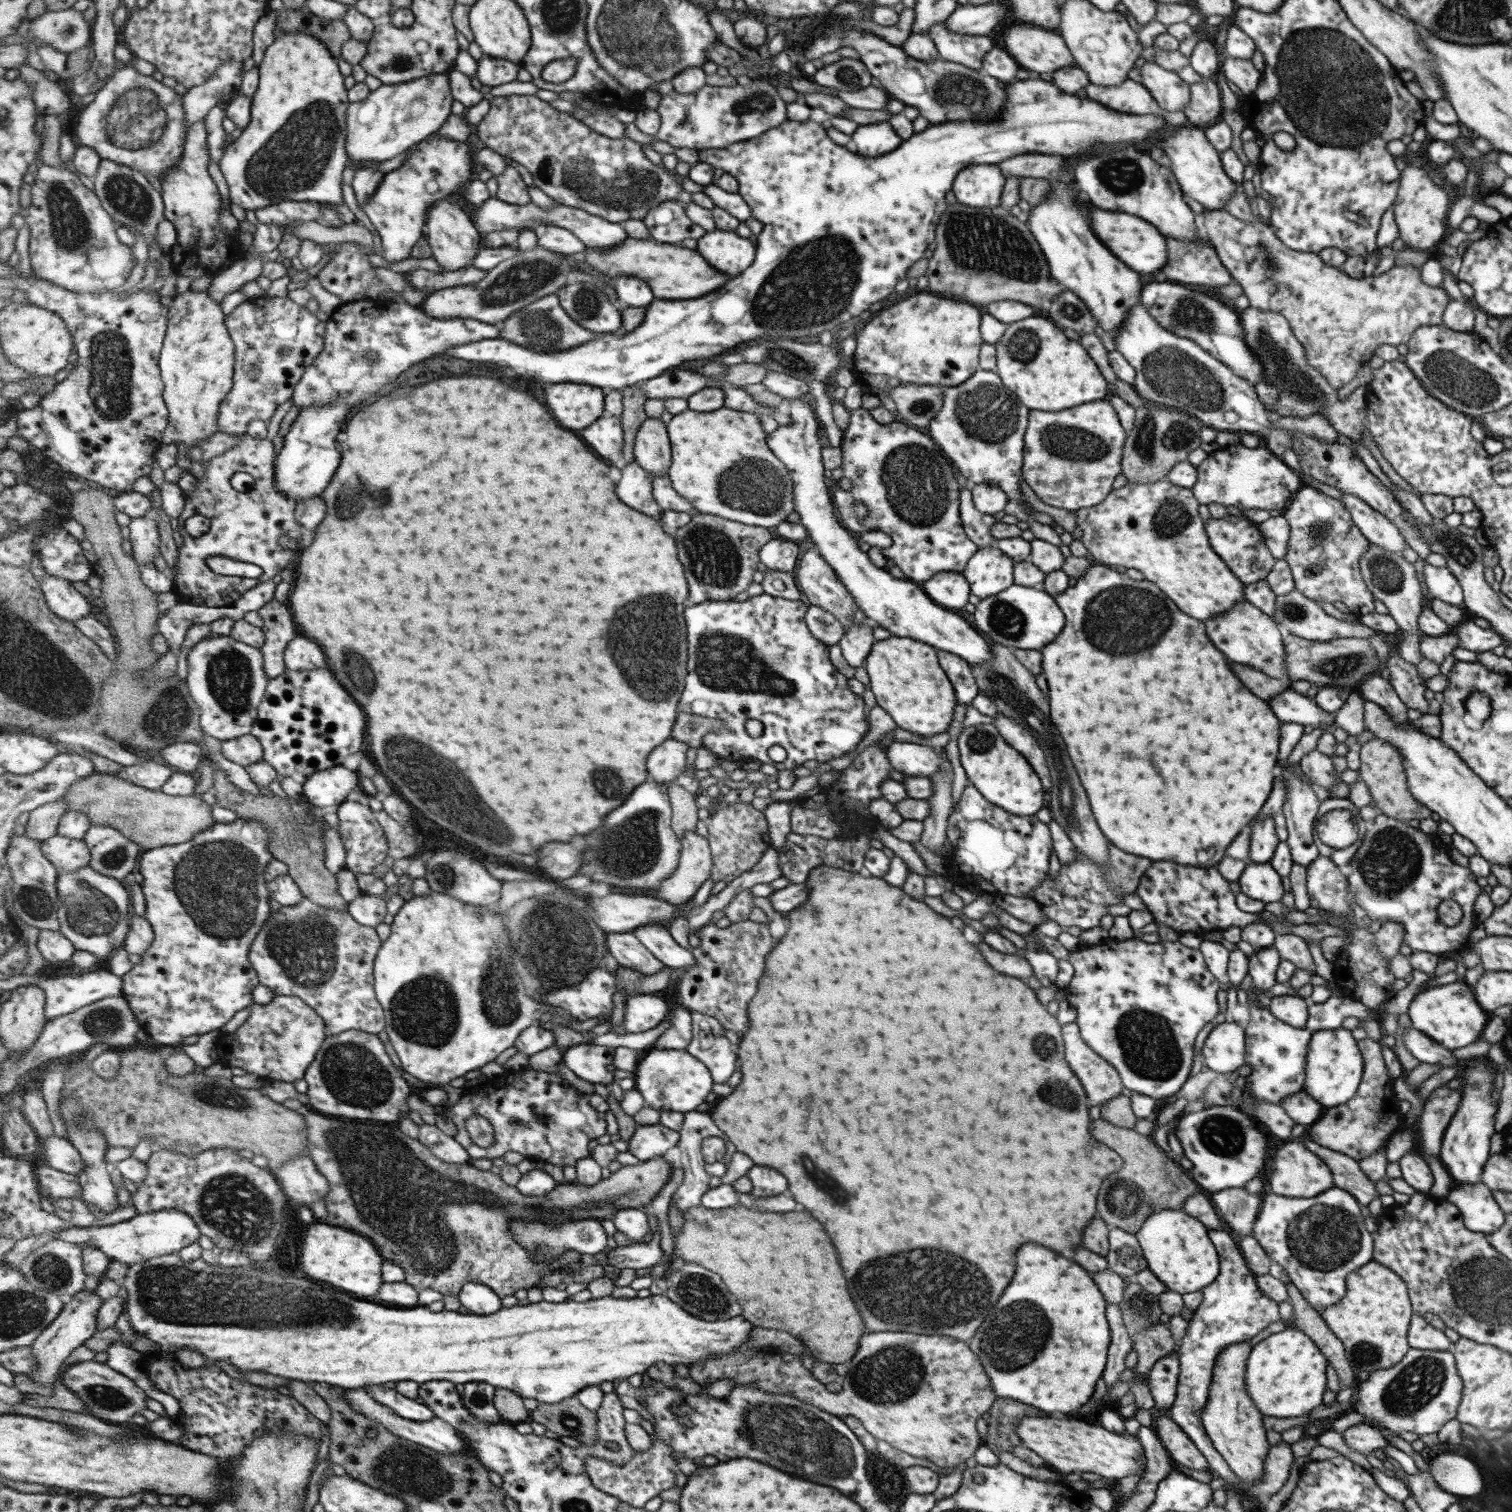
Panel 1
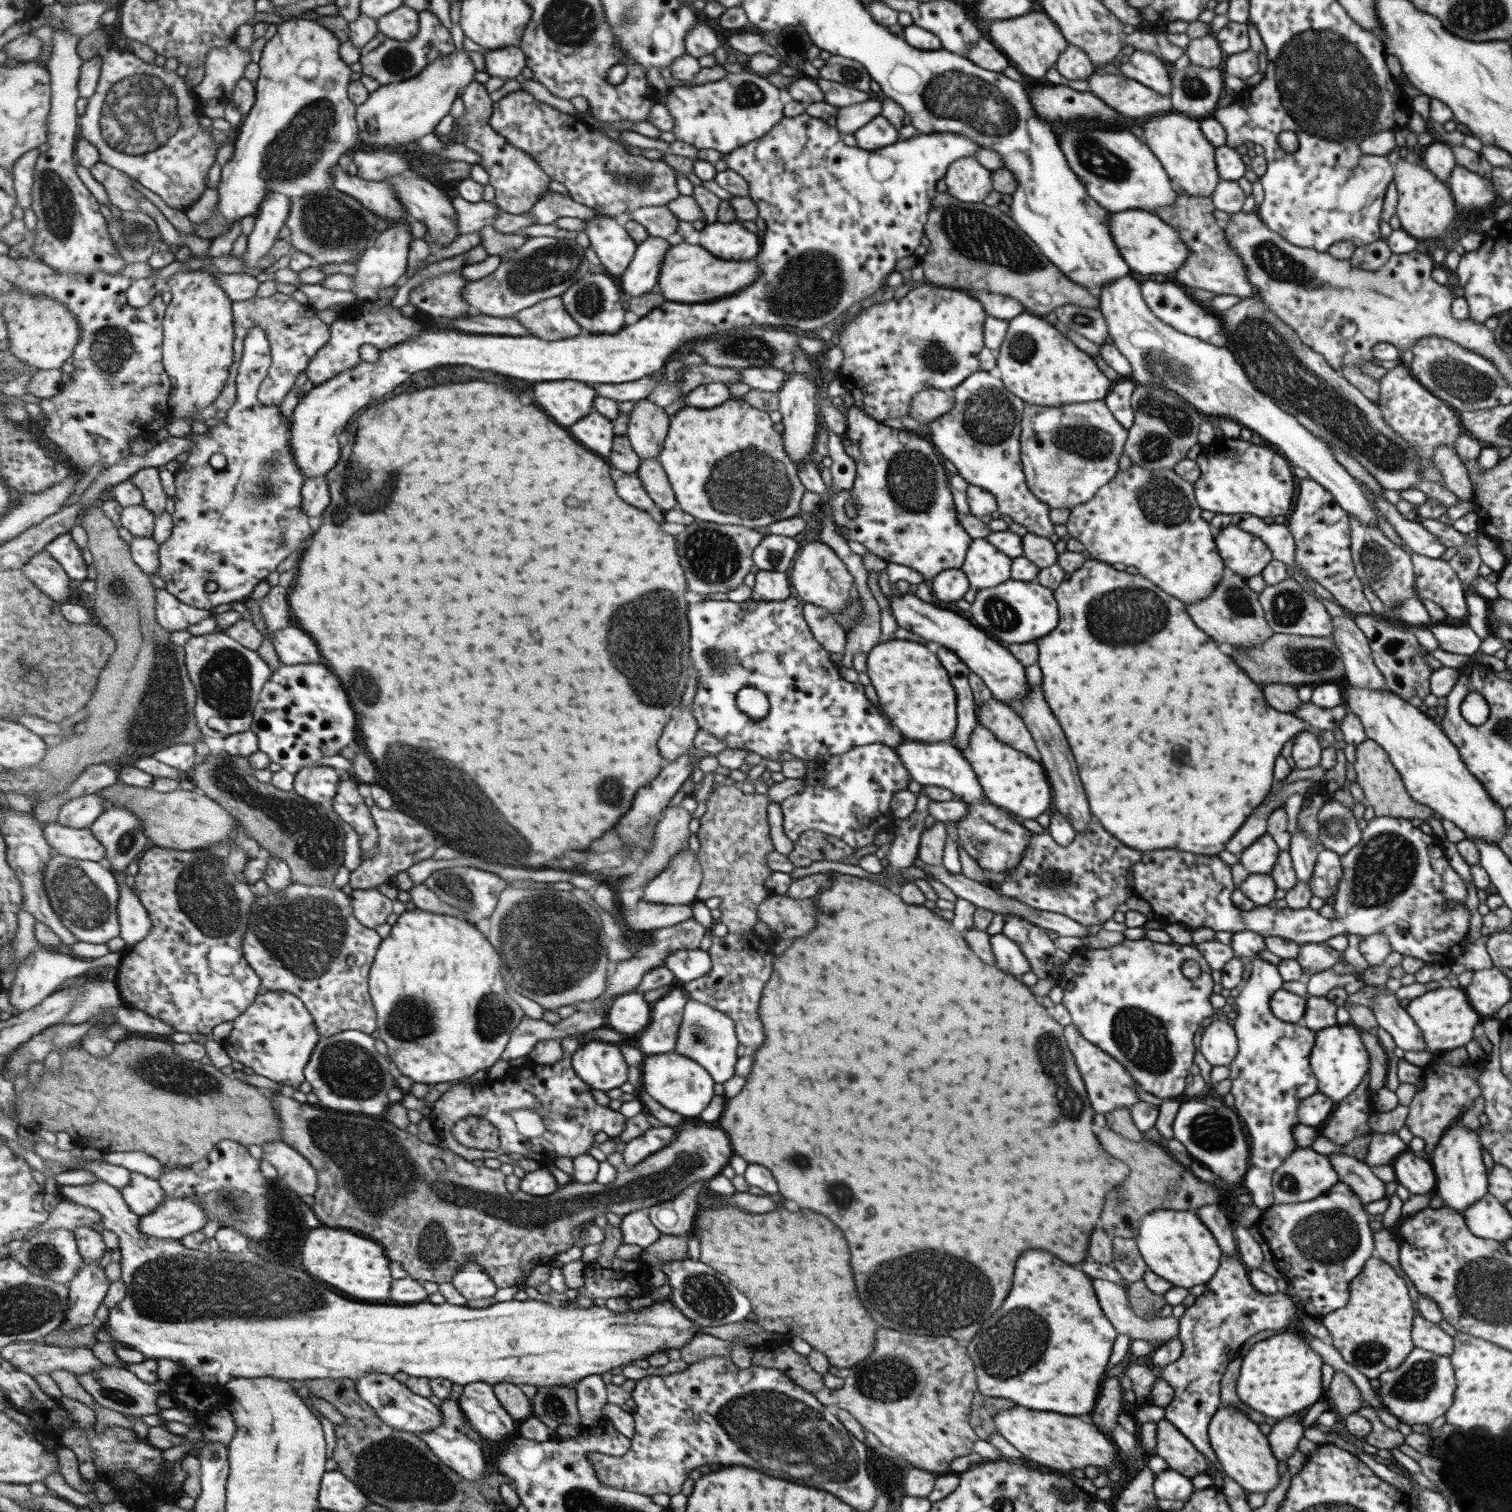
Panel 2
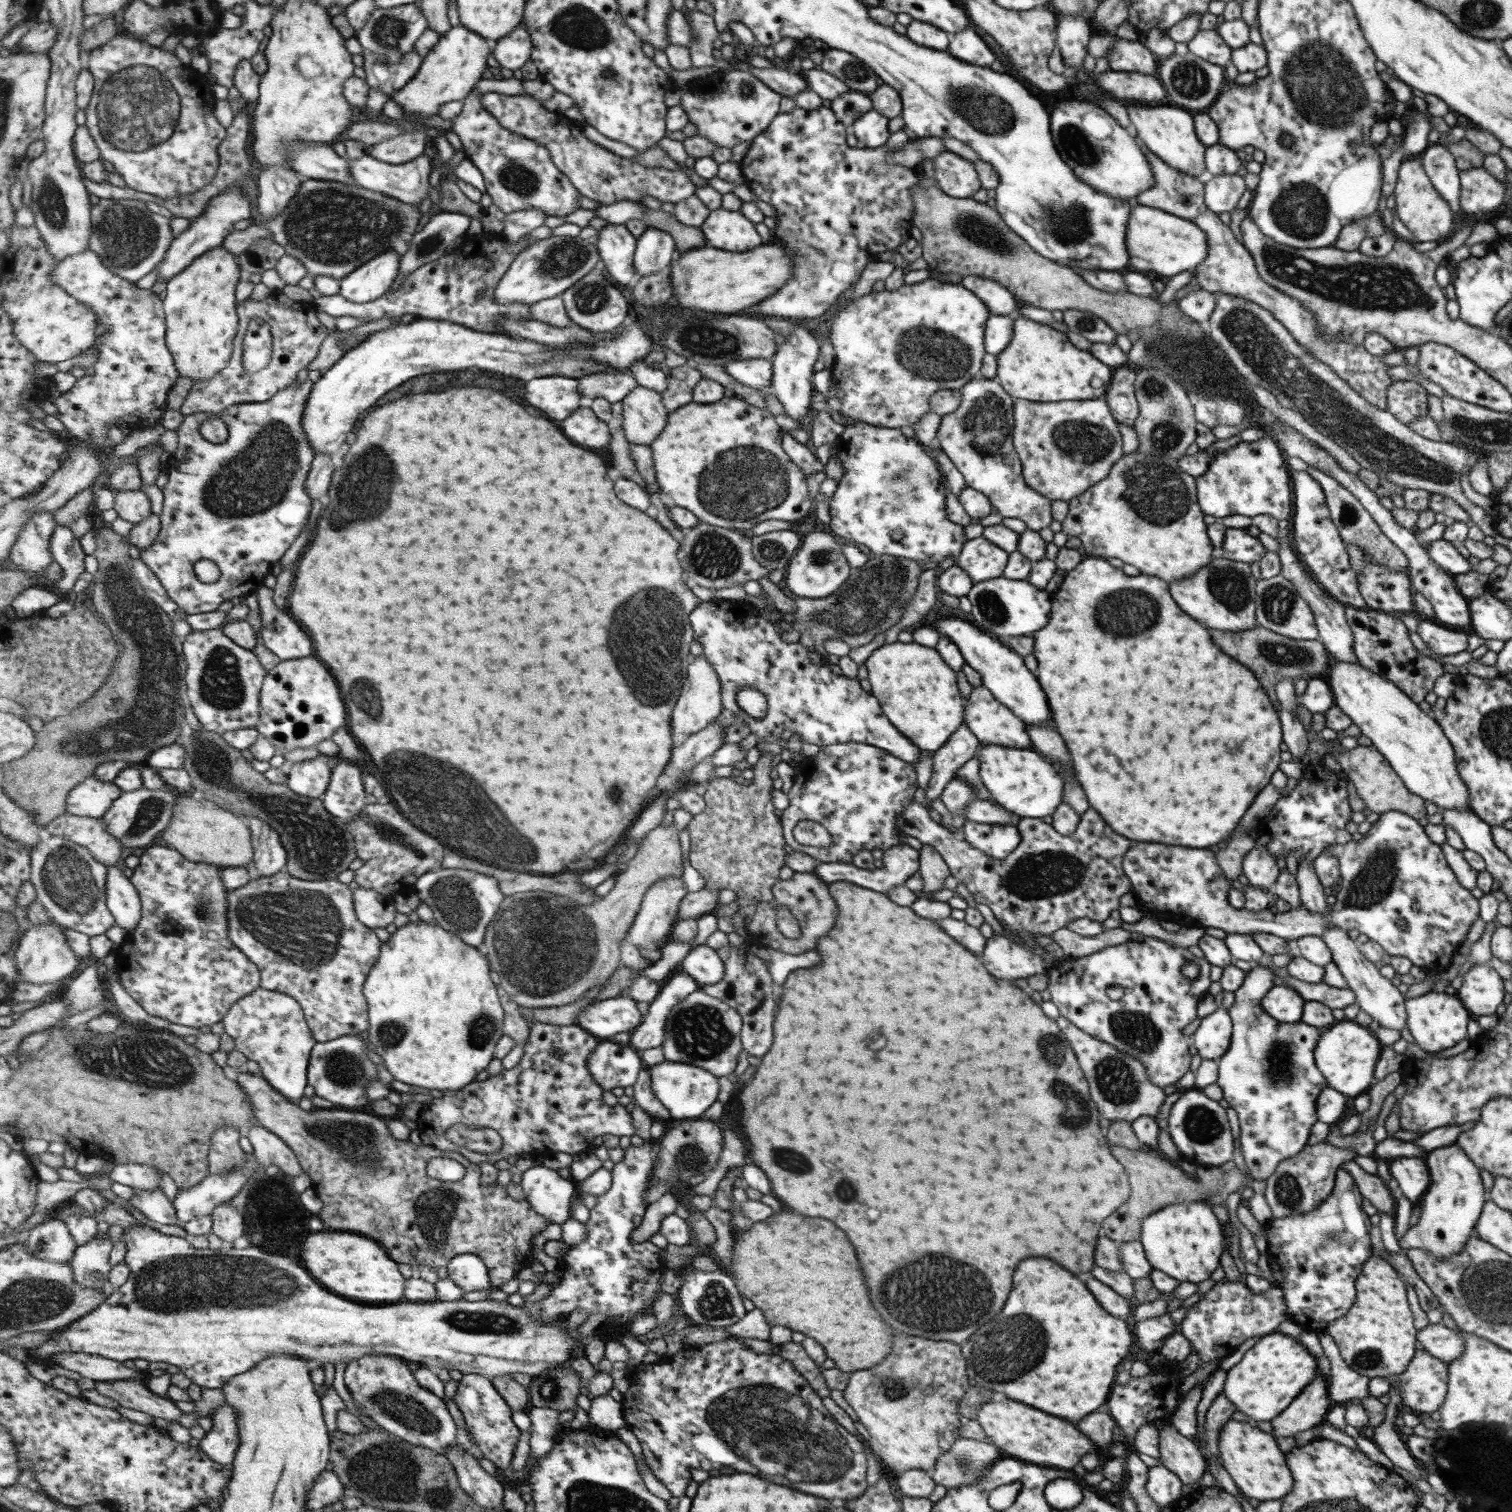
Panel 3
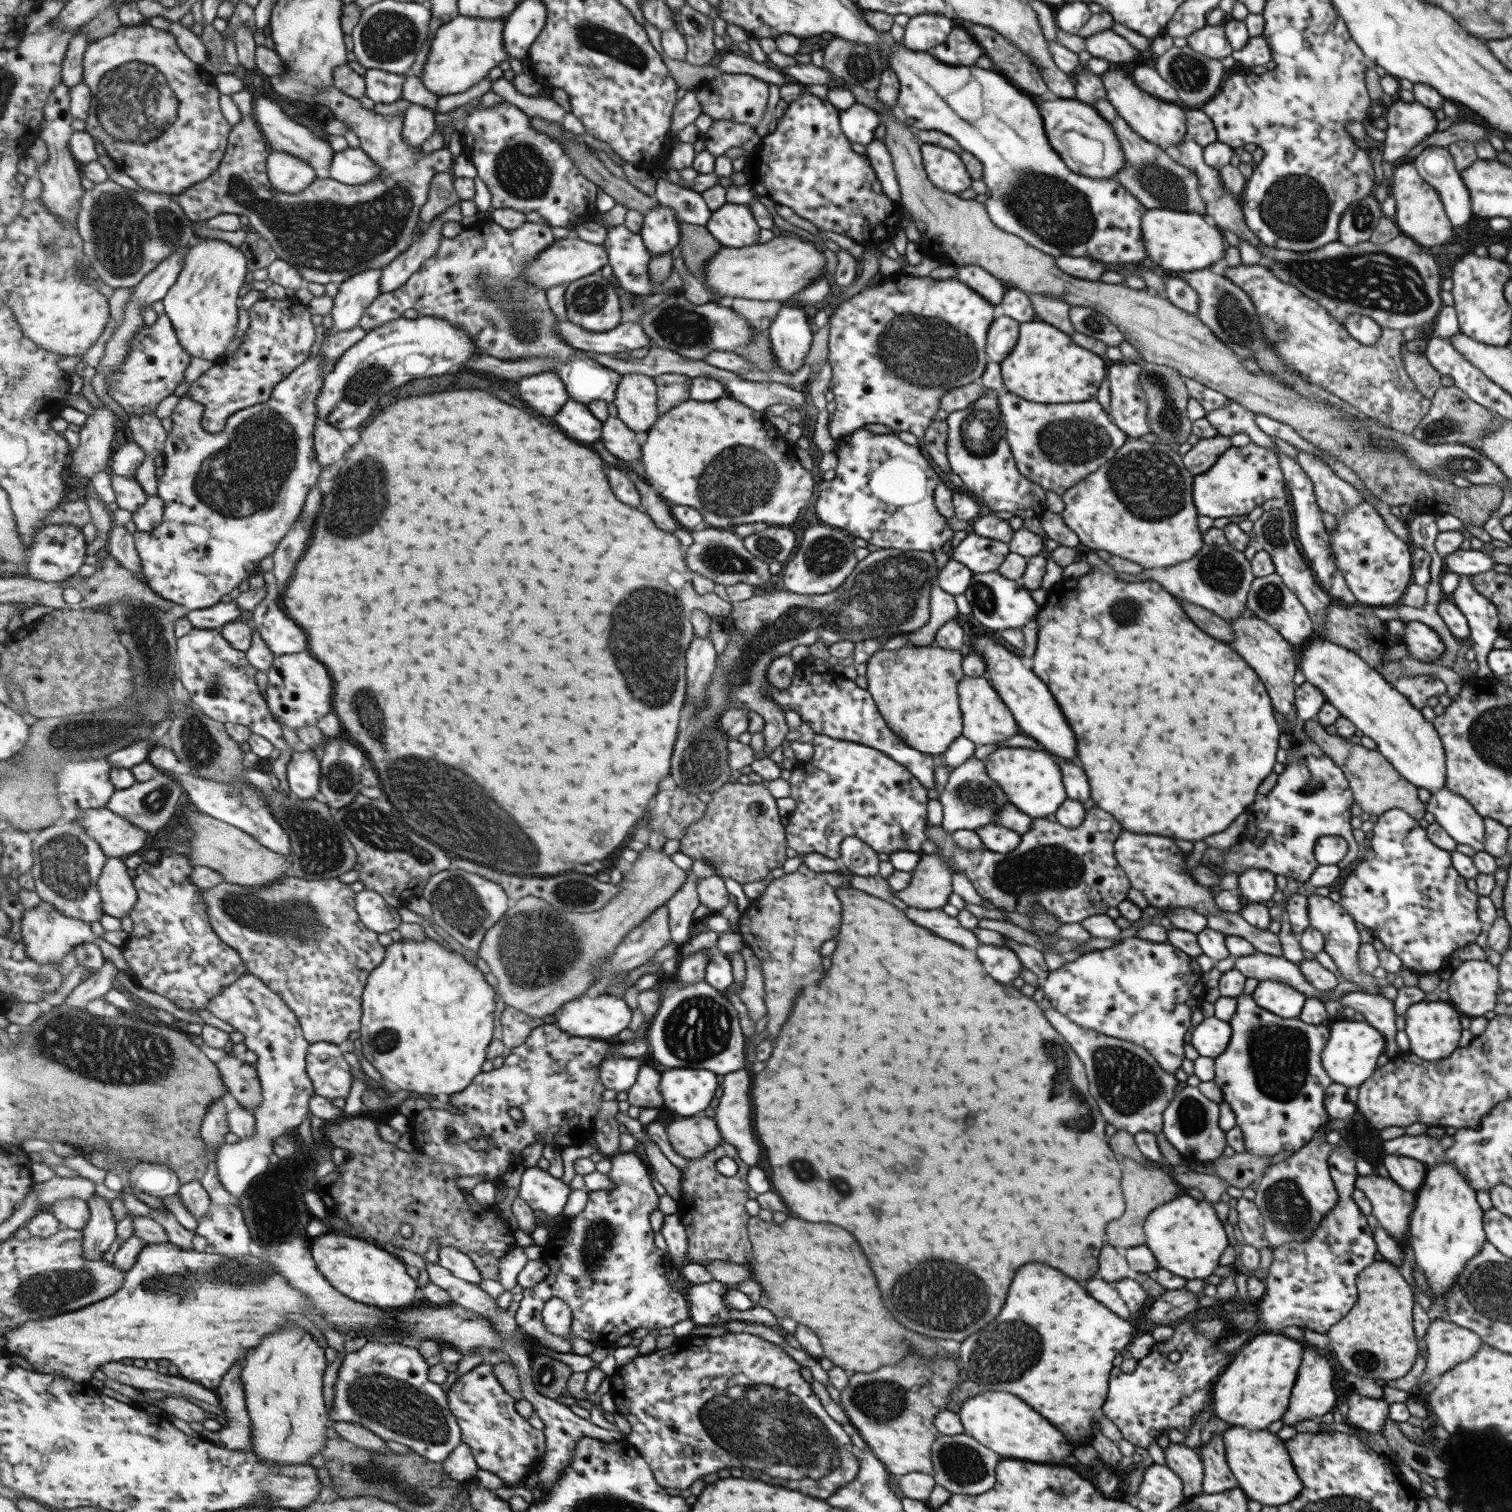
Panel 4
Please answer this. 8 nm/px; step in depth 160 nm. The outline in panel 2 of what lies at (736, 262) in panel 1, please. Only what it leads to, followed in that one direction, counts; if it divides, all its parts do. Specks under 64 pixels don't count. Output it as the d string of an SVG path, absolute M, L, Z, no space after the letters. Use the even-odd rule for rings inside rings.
M739 220L707 223L700 231L698 244L725 260L749 260L760 251L757 235L743 228Z

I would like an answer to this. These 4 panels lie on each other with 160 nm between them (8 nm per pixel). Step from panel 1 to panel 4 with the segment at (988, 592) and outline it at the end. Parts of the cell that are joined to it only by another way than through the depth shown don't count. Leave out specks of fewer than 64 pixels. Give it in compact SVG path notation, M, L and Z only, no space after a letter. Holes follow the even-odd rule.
M967 533L952 549L951 559L967 567L972 574L996 571L1009 553L1007 542Z

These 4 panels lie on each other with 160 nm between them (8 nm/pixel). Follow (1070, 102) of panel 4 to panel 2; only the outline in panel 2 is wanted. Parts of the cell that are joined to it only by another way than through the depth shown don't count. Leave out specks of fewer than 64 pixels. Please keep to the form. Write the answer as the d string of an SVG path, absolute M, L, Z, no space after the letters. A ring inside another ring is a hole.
M1067 126L1059 138L1057 146L1061 148L1061 153L1065 158L1067 167L1075 174L1079 183L1085 187L1087 195L1091 197L1107 213L1119 213L1124 211L1146 211L1155 214L1157 209L1171 207L1175 200L1175 192L1171 187L1171 182L1166 176L1157 158L1151 154L1145 144L1142 144L1129 130L1121 130L1119 127L1106 127L1101 130L1095 128L1079 128L1079 126Z

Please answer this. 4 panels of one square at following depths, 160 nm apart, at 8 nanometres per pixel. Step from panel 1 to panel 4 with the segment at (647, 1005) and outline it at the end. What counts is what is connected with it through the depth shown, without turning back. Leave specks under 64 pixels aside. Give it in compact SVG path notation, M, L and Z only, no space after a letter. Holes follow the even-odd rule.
M583 995L567 1004L564 1004L557 1012L557 1024L567 1032L575 1036L587 1037L590 1039L608 1039L617 1036L625 1028L631 1026L633 1009L627 1006L623 998L616 998L612 995L599 995L595 998Z

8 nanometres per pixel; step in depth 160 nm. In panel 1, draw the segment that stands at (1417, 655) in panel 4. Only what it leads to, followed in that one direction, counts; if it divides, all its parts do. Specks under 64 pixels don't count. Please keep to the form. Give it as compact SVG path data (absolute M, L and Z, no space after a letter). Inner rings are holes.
M1473 621L1459 624L1451 628L1451 633L1459 638L1459 647L1471 652L1491 651L1500 644L1505 646L1503 638L1500 638L1491 629L1485 630L1476 626Z

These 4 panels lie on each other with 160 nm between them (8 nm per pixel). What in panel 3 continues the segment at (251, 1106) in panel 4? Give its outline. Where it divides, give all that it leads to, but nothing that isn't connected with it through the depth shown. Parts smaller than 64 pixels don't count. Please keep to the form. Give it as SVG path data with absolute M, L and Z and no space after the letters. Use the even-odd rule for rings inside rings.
M243 1068L231 1072L235 1080L243 1085L246 1090L248 1097L250 1098L251 1104L253 1104L253 1110L255 1110L255 1116L257 1120L261 1123L265 1129L273 1132L273 1134L280 1137L287 1145L297 1154L299 1160L301 1161L301 1166L305 1173L311 1175L313 1179L312 1189L323 1202L322 1208L317 1214L319 1218L323 1218L323 1222L331 1228L337 1228L337 1230L353 1230L355 1234L362 1234L364 1237L370 1237L374 1241L377 1241L389 1254L391 1258L395 1256L395 1260L399 1263L410 1264L414 1268L419 1266L419 1264L427 1264L435 1271L437 1268L445 1268L450 1264L450 1260L455 1258L455 1256L460 1256L463 1254L475 1254L481 1257L486 1265L490 1268L490 1279L492 1280L493 1287L500 1288L508 1280L516 1278L517 1272L521 1268L529 1268L533 1264L533 1238L539 1236L543 1230L549 1228L549 1220L546 1216L539 1214L537 1209L525 1198L523 1200L517 1200L512 1197L508 1189L503 1188L497 1182L493 1184L483 1184L482 1168L474 1161L469 1160L465 1155L459 1152L443 1151L434 1148L433 1145L429 1146L417 1146L413 1144L411 1140L397 1140L391 1130L383 1120L379 1120L377 1115L369 1116L369 1114L361 1114L361 1112L356 1112L353 1110L348 1110L340 1107L333 1107L330 1109L313 1109L310 1112L303 1110L299 1104L293 1104L291 1099L288 1099L283 1093L275 1090L275 1087L263 1077L260 1073L253 1074L249 1073ZM443 1157L443 1158L453 1158L458 1160L463 1166L465 1166L466 1174L462 1180L455 1183L447 1183L441 1180L436 1180L431 1178L428 1174L428 1162L432 1158Z

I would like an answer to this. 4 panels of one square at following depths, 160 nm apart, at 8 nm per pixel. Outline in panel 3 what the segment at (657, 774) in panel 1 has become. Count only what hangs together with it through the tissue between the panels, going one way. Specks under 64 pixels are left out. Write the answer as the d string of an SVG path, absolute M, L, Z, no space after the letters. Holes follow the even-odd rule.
M703 654L701 657L691 658L689 668L689 678L685 682L683 692L681 692L681 700L675 708L675 716L673 716L673 724L671 724L675 736L677 734L690 736L701 732L701 730L715 722L723 710L721 679L718 672L715 672L713 663L709 663L709 659Z

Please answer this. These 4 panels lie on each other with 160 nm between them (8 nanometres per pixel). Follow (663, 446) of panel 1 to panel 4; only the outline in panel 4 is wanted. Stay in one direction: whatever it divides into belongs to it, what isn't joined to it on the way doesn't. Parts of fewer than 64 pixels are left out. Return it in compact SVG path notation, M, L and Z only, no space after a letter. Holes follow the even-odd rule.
M623 374L622 383L619 385L618 394L614 403L618 406L618 417L640 436L651 431L660 417L658 408L658 384L654 377L646 374Z

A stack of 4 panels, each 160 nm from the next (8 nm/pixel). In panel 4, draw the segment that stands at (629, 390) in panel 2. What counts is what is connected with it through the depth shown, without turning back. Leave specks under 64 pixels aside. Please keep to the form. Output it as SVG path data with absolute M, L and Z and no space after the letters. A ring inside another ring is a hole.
M493 220L478 221L470 227L463 228L453 239L443 237L436 255L426 260L419 272L413 274L405 286L379 295L365 311L360 325L371 331L391 321L403 319L403 314L409 308L413 308L420 316L434 316L451 321L457 328L471 334L479 352L485 350L495 358L522 361L536 356L555 357L558 366L551 371L555 371L566 382L571 399L587 405L596 400L614 402L622 383L622 374L599 364L590 357L589 352L569 346L556 332L559 318L548 303L547 288L538 288L527 281L526 264L536 259L539 253L546 251L556 240L557 237L549 223L545 225L527 221L521 228L511 230L503 228L503 225Z

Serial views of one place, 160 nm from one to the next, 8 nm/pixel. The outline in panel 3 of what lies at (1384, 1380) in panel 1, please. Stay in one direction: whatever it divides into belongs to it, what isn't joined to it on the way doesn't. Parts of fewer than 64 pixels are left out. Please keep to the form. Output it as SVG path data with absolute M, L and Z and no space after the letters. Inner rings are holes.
M1423 1349L1416 1350L1404 1371L1389 1377L1390 1387L1399 1391L1399 1407L1426 1416L1438 1410L1447 1389L1447 1365Z

